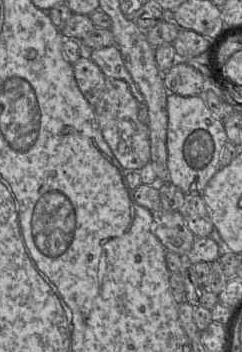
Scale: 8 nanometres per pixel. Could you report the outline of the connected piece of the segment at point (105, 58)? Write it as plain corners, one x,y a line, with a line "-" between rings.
116,45
86,50
90,59
100,68
106,78
124,80
138,103
144,102
144,97
139,91
130,73
125,67
120,50

